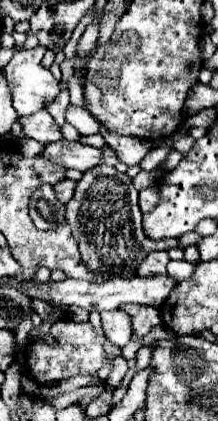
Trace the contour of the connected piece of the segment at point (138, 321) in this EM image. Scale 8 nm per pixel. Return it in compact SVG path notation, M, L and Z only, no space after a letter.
M124 304L120 306L120 309L126 313L130 313L131 321L133 325L133 337L128 343L128 347L123 347L120 351L120 357L122 359L136 359L136 353L138 349L142 347L142 339L158 325L162 323L162 317L160 311L152 306L140 305L140 304Z

